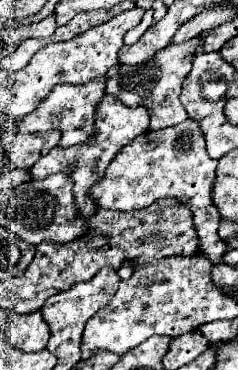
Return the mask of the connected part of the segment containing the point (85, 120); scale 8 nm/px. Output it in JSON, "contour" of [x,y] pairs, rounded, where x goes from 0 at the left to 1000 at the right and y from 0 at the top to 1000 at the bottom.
{"contour":[[[403,211],[395,222],[361,222],[361,227],[235,227],[218,254],[168,276],[168,286],[134,303],[109,308],[92,324],[67,324],[76,351],[92,362],[134,362],[134,357],[168,357],[168,351],[252,351],[261,373],[244,384],[244,395],[311,395],[311,389],[345,389],[387,368],[395,351],[395,297],[403,281],[420,276],[429,259],[429,211]]]}

